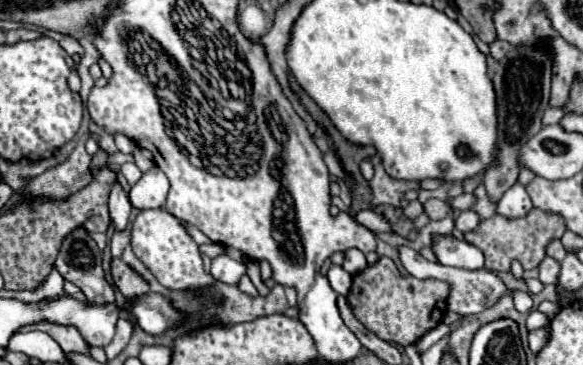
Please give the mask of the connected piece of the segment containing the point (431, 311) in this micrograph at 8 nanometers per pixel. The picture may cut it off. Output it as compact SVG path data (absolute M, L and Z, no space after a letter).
M379 258L373 266L353 274L349 306L355 318L385 342L407 346L417 342L425 332L435 328L447 312L449 284L441 280L419 280L411 274L401 276L391 258Z

